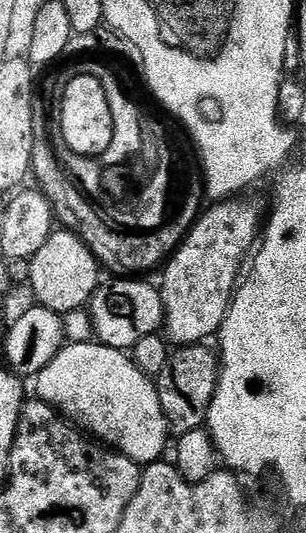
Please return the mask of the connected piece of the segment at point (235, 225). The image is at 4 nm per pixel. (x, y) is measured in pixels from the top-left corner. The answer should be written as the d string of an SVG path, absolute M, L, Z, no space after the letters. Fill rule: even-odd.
M248 197L232 198L228 201L213 203L210 206L212 208L207 207L189 235L182 241L181 247L167 261L162 272L164 278L162 284L160 283L160 291L166 314L164 330L165 333L168 332L167 337L171 343L176 342L175 345L183 347L203 343L208 340L208 337L211 339L222 327L222 322L233 300L234 289L241 277L242 264L259 239L266 214L266 205L264 206L260 199L246 198Z

